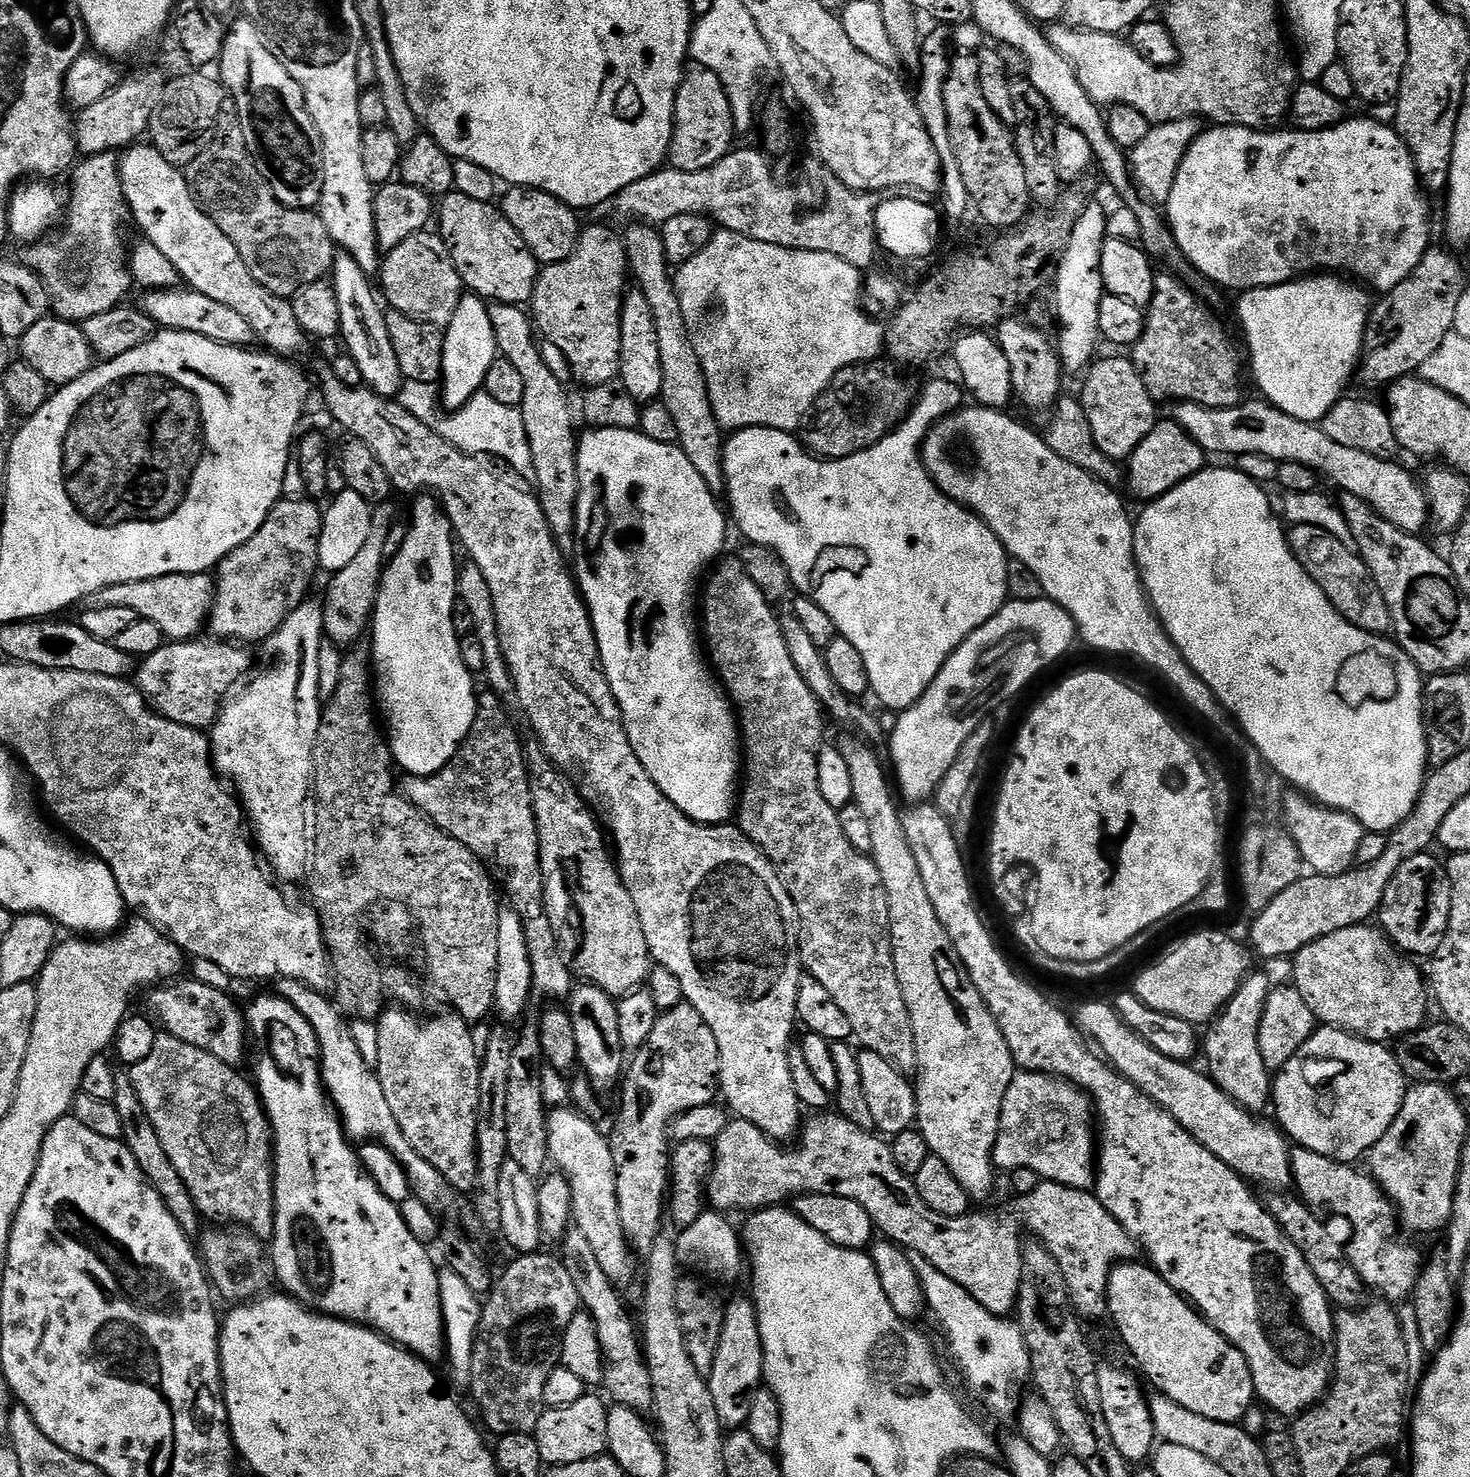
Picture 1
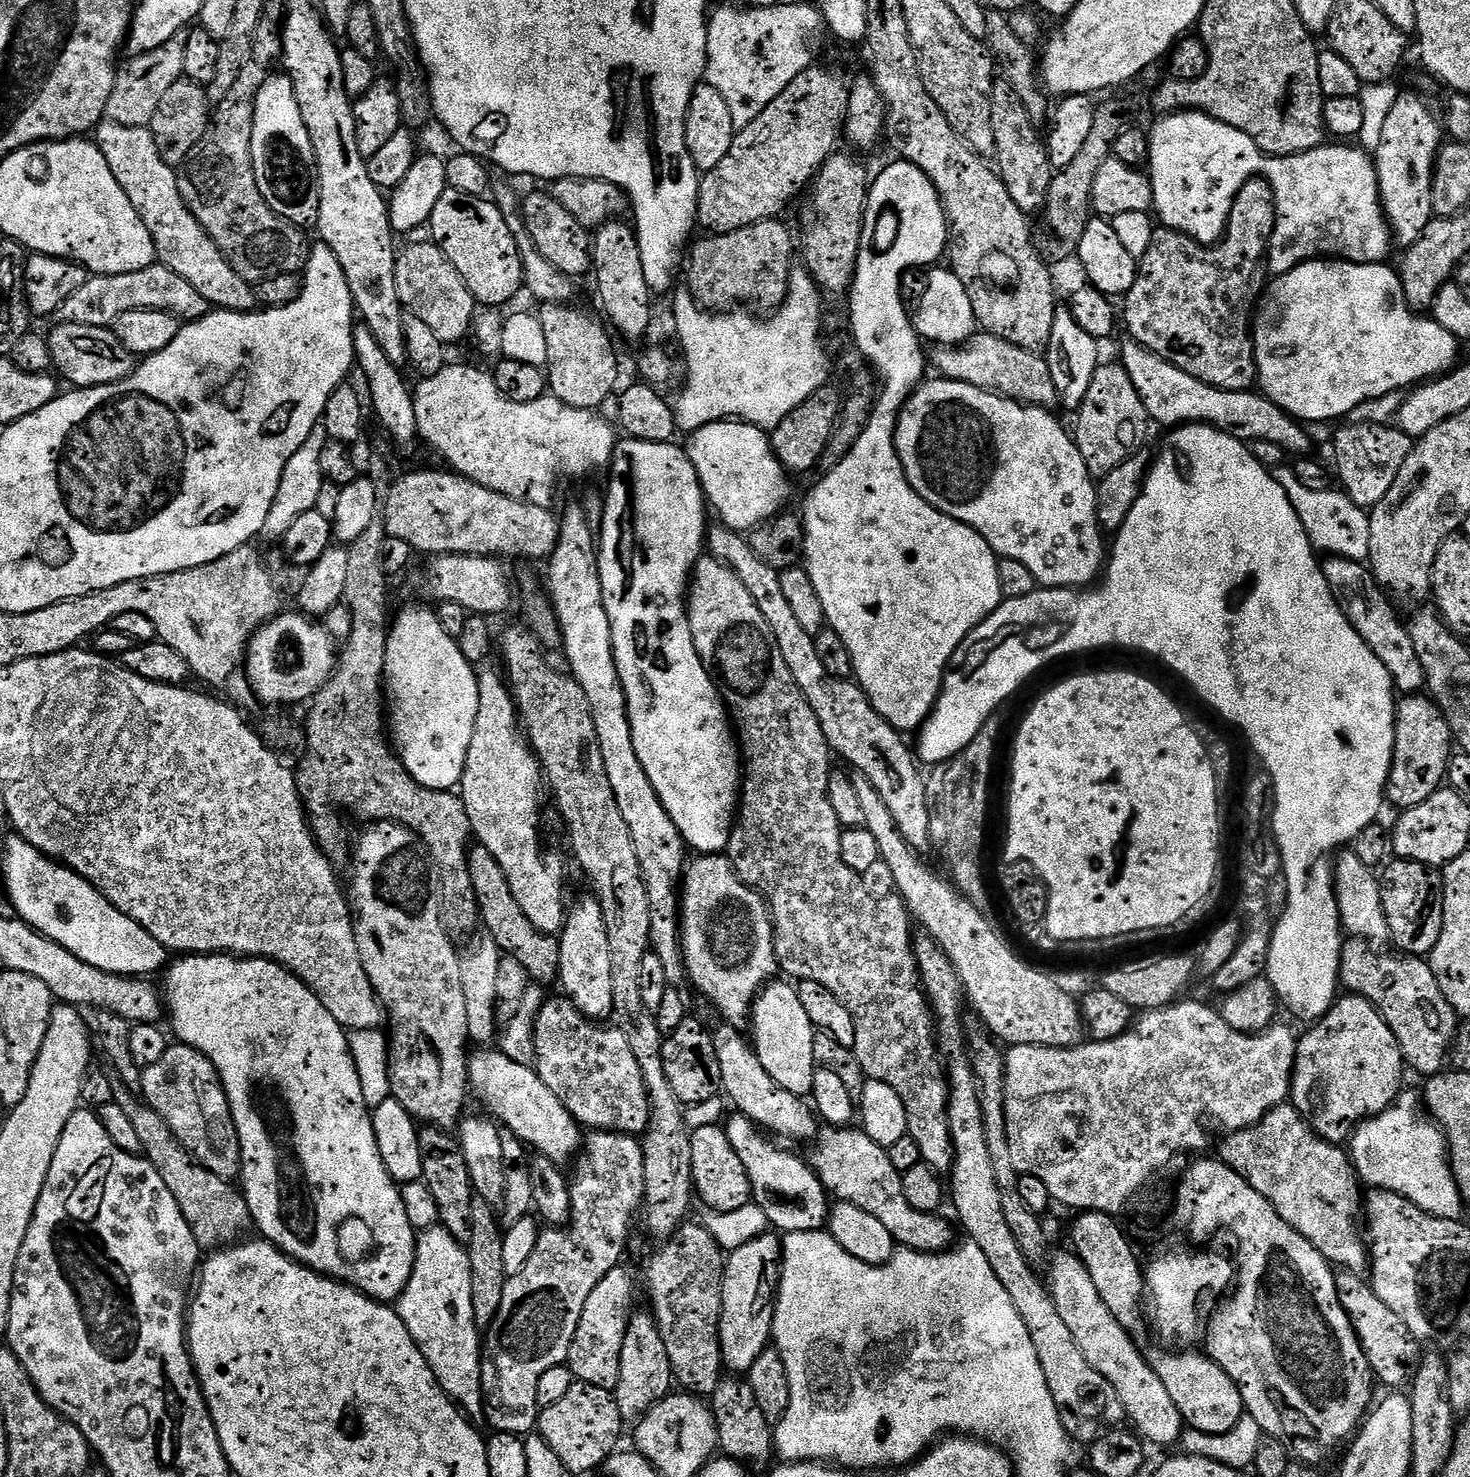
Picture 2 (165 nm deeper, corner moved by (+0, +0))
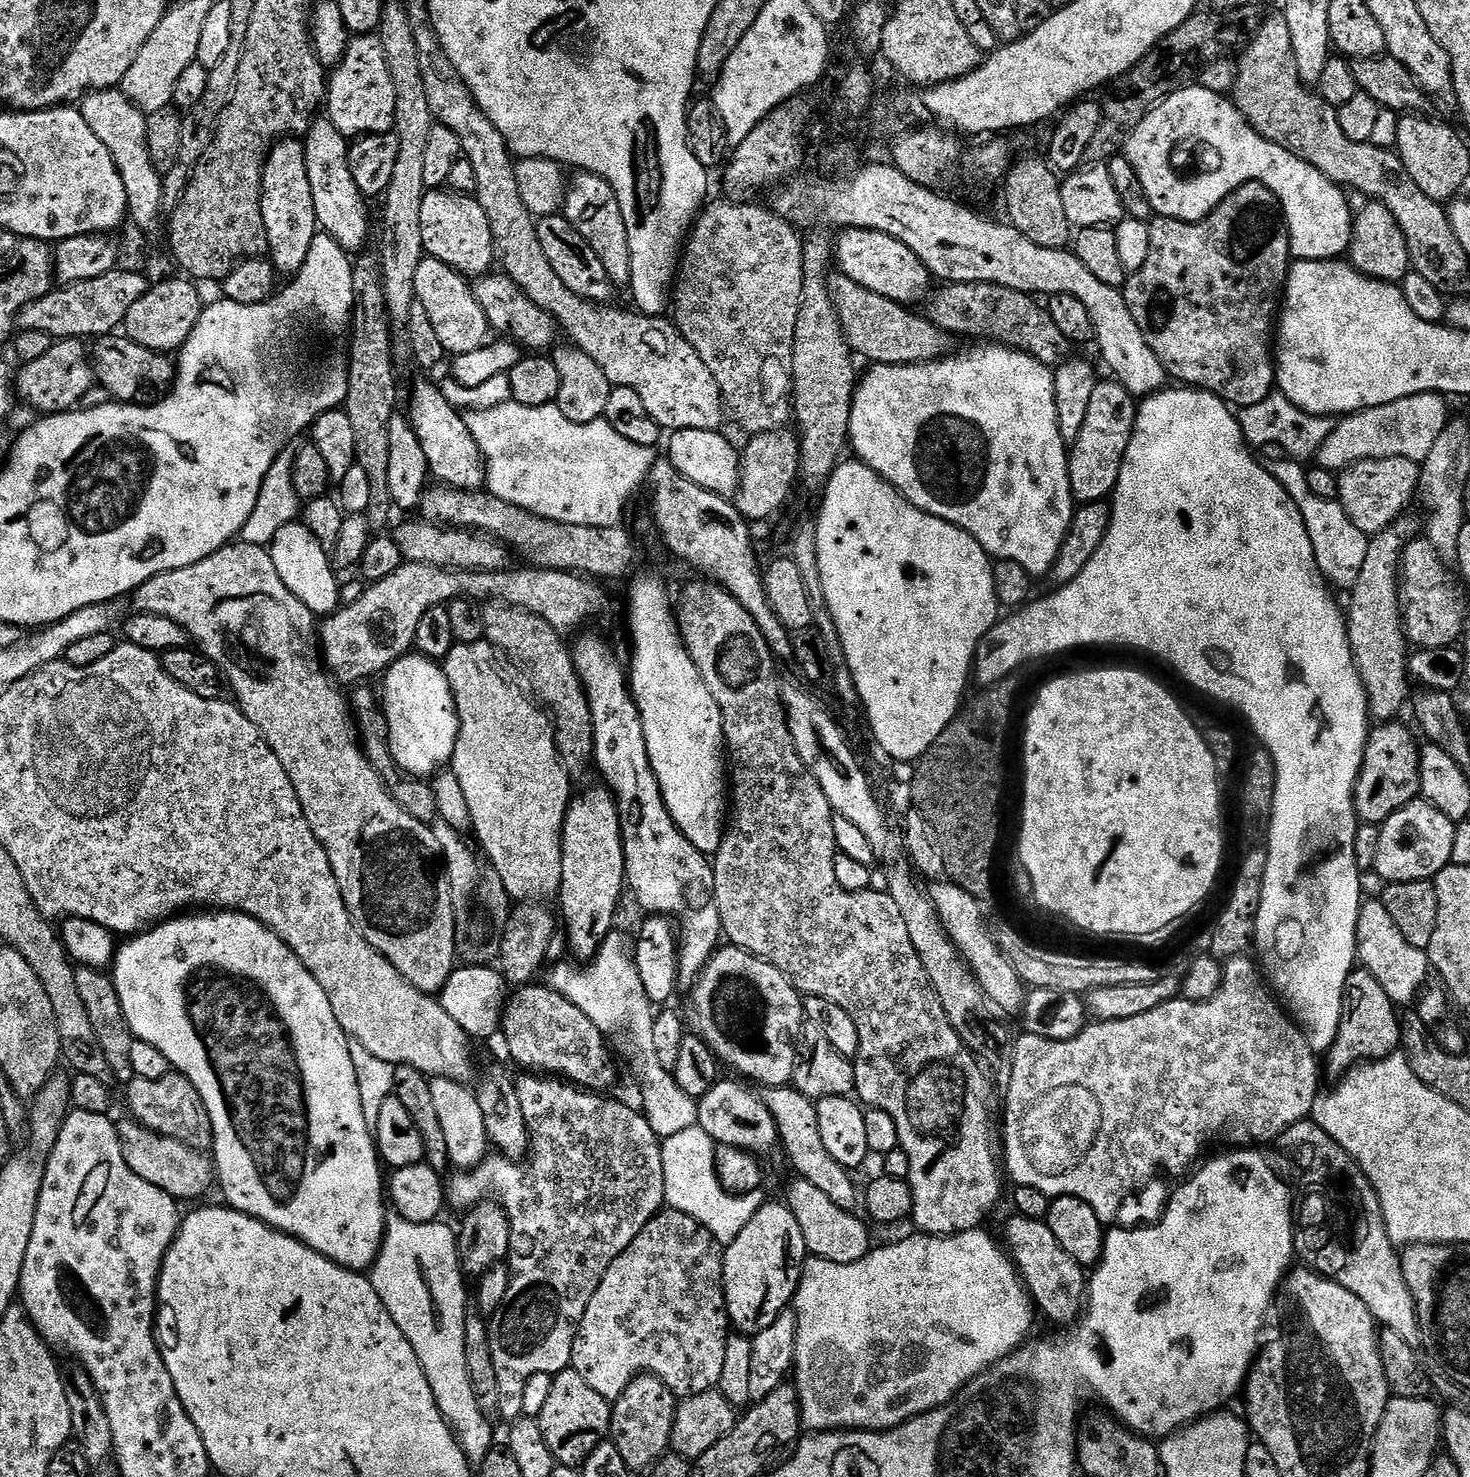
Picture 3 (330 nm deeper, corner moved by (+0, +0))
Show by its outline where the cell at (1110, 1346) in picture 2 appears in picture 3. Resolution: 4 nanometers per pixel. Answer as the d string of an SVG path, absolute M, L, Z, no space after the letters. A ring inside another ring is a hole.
M1016 1216L1008 1224L1007 1249L1014 1261L1028 1295L1035 1307L1040 1308L1056 1326L1071 1326L1080 1319L1086 1307L1086 1268L1080 1264L1054 1238L1054 1230L1043 1220L1031 1220L1028 1216Z

